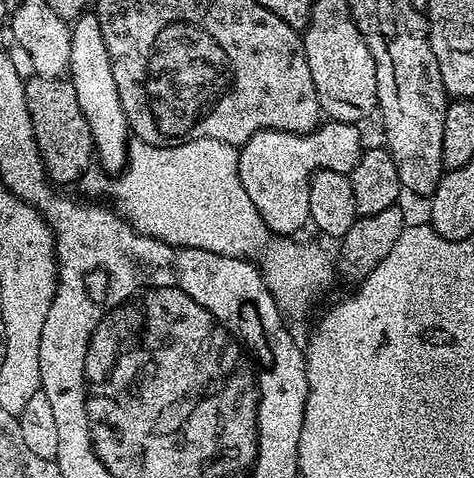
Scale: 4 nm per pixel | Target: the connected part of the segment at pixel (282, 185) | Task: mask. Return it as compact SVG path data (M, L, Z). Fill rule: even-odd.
M323 121L306 135L294 135L288 131L258 131L238 148L241 185L245 185L251 199L267 199L271 206L269 226L272 232L299 233L303 226L308 226L311 218L311 176L321 170L350 173L365 149L359 130L353 123Z

